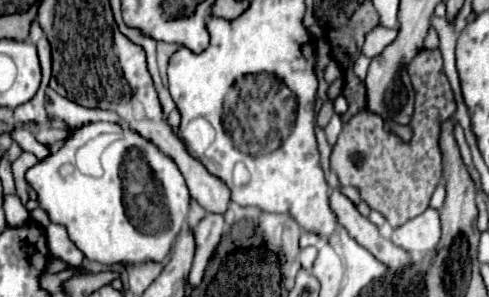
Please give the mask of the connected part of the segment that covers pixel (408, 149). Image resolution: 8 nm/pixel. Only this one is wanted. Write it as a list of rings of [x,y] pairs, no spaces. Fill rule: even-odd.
[[[438,48],[420,50],[408,64],[408,76],[416,92],[416,108],[410,122],[410,142],[404,144],[396,134],[386,132],[382,118],[364,110],[344,124],[330,156],[332,170],[338,174],[340,184],[358,188],[360,198],[372,210],[384,214],[392,228],[408,222],[428,208],[432,192],[442,178],[442,154],[438,148],[440,126],[456,110],[454,94],[446,74],[442,72],[442,54]]]

